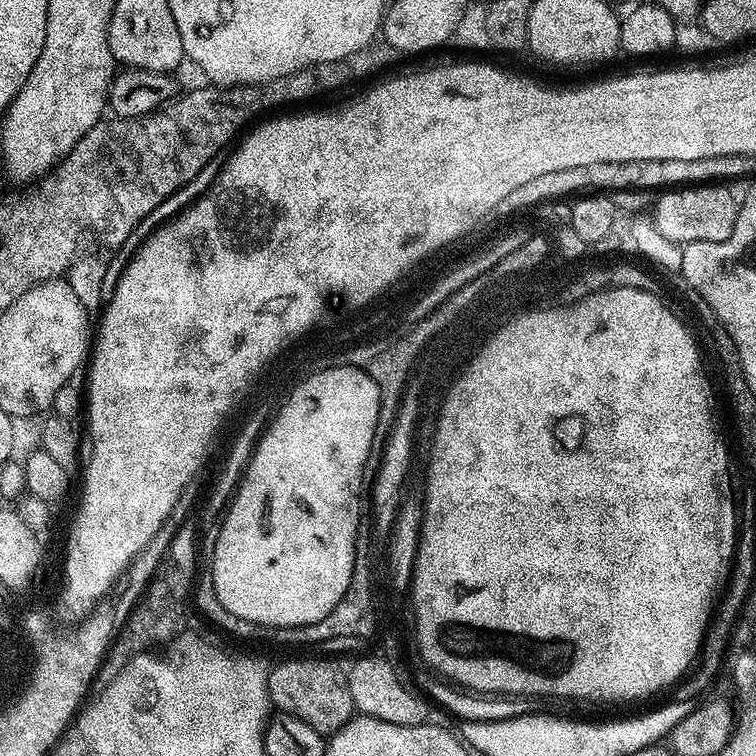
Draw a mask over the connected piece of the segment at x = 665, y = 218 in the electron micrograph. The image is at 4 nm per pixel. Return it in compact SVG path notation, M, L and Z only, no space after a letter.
M705 182L699 186L677 186L671 190L659 193L660 201L656 204L654 213L655 227L662 232L671 243L679 246L690 242L722 242L730 238L736 222L738 211L737 197L732 197L731 187L720 182Z

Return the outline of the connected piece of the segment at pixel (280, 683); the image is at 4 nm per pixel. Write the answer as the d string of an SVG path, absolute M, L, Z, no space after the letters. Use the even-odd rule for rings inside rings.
M284 660L268 673L268 699L279 711L306 722L328 738L353 719L354 709L345 669L328 660Z

